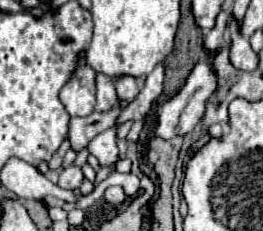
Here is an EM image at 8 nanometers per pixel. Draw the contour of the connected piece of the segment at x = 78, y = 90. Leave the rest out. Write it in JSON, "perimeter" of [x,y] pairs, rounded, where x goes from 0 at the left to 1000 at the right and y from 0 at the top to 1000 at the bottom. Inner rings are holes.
{"perimeter":[[[304,229],[274,333],[228,385],[228,437],[274,506],[342,498],[342,446],[365,446],[357,325],[357,299],[327,273],[327,229]]]}

